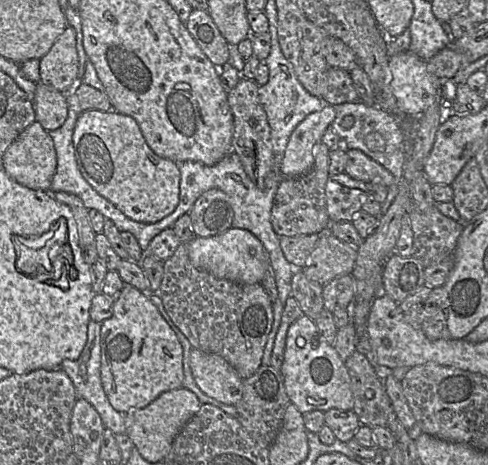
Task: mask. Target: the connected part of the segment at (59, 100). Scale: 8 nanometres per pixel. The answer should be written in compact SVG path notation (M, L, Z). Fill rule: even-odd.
M42 82L37 83L33 97L36 121L48 131L60 128L69 113L67 95Z

